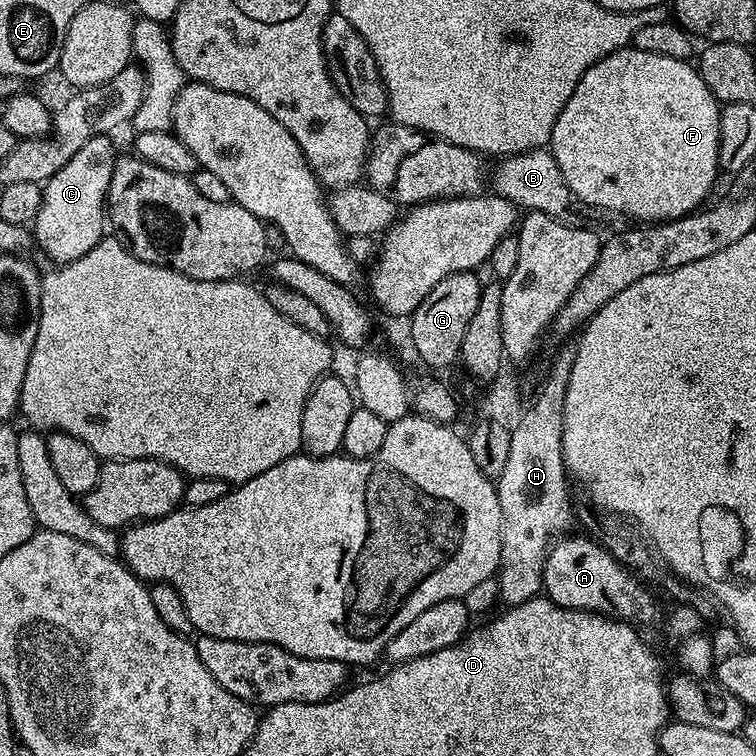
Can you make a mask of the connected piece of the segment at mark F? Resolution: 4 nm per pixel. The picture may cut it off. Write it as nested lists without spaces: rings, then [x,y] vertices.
[[[631,46],[620,48],[582,74],[574,86],[574,94],[570,94],[570,102],[562,106],[562,114],[554,122],[550,151],[558,162],[558,170],[562,170],[562,178],[566,178],[566,186],[582,202],[605,213],[629,216],[632,222],[677,220],[705,203],[703,200],[716,184],[716,176],[721,175],[718,162],[721,107],[701,78],[699,67],[689,61],[646,54],[646,50]]]

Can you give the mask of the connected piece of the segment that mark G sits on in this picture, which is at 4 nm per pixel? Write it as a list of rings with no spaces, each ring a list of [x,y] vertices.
[[[475,271],[455,272],[442,278],[442,282],[438,282],[438,286],[434,286],[434,290],[430,290],[426,298],[422,298],[410,317],[410,343],[418,350],[421,364],[437,370],[436,368],[444,368],[447,364],[457,363],[466,328],[477,313],[480,289]]]

